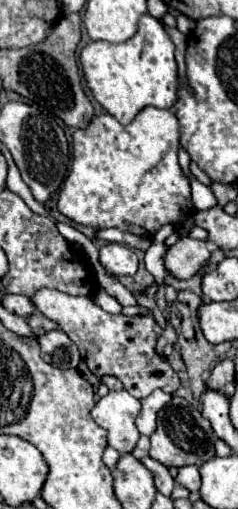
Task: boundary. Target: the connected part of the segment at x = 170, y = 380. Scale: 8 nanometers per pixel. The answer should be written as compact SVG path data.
M38 289L30 297L30 301L34 303L36 311L40 311L50 321L58 323L58 327L80 347L84 363L96 377L104 375L118 377L124 389L136 399L150 395L154 389L174 393L180 387L178 375L154 351L156 333L152 317L126 317L122 313L112 315L102 311L88 297L66 295L56 289Z

